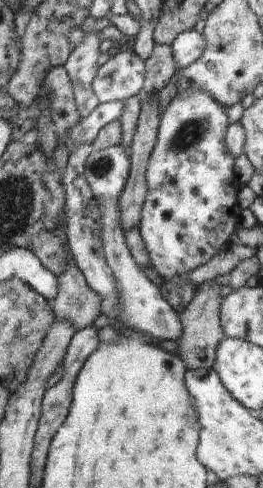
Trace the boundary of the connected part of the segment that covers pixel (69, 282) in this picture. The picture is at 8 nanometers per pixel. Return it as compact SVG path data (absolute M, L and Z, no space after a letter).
M69 260L58 277L58 292L48 304L56 318L67 318L77 331L100 315L101 298L87 285L77 264Z

